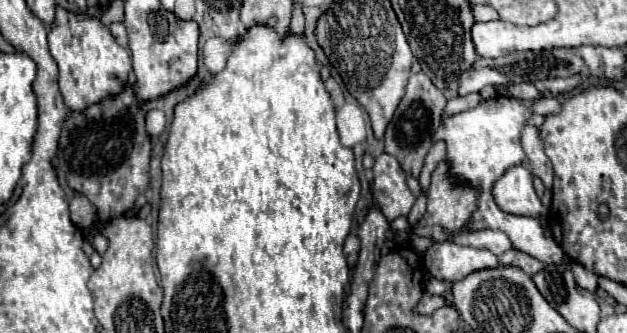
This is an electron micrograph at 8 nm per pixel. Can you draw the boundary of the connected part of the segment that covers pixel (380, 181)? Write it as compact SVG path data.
M380 154L374 162L374 184L372 194L388 220L398 216L408 216L414 196L406 186L406 176L390 154Z

